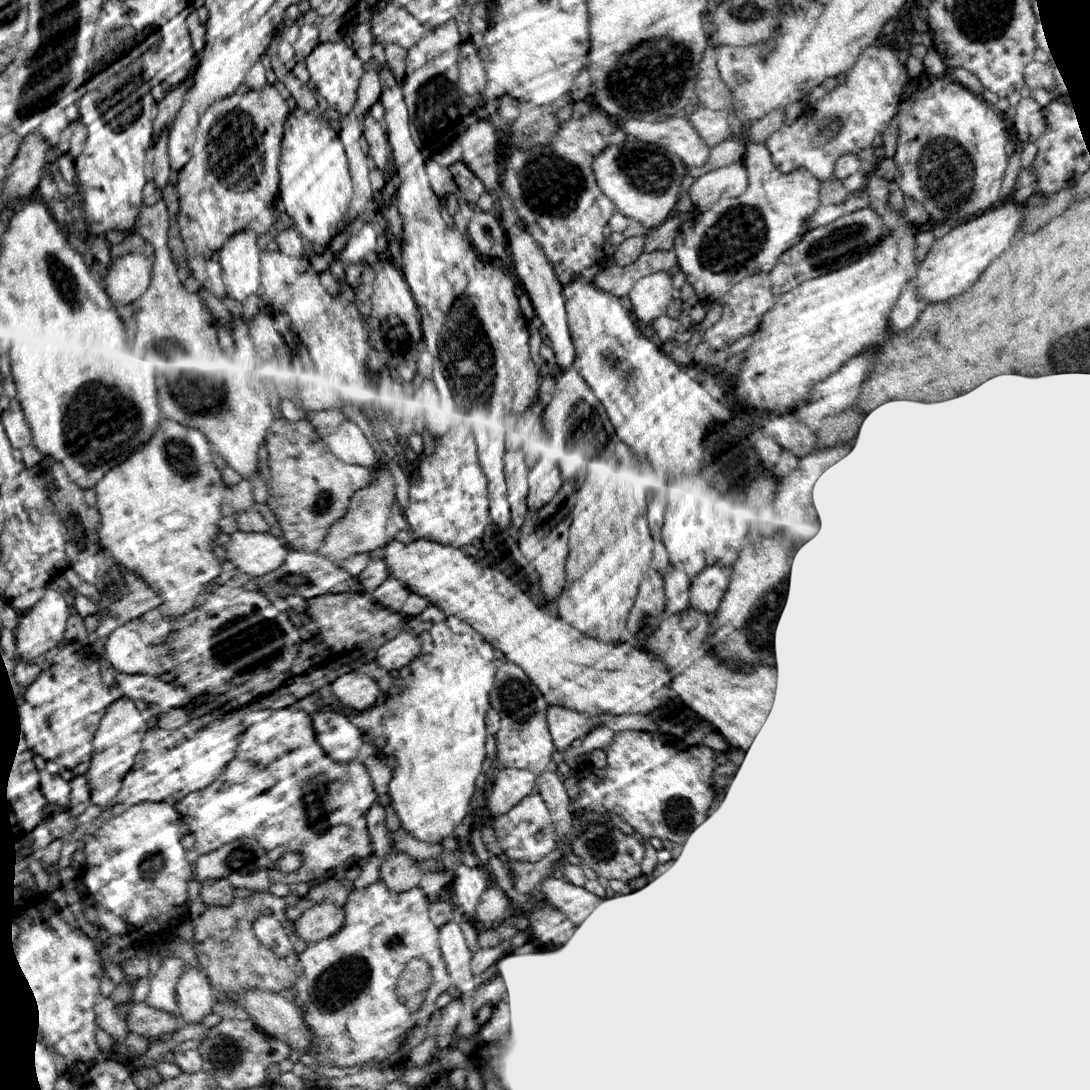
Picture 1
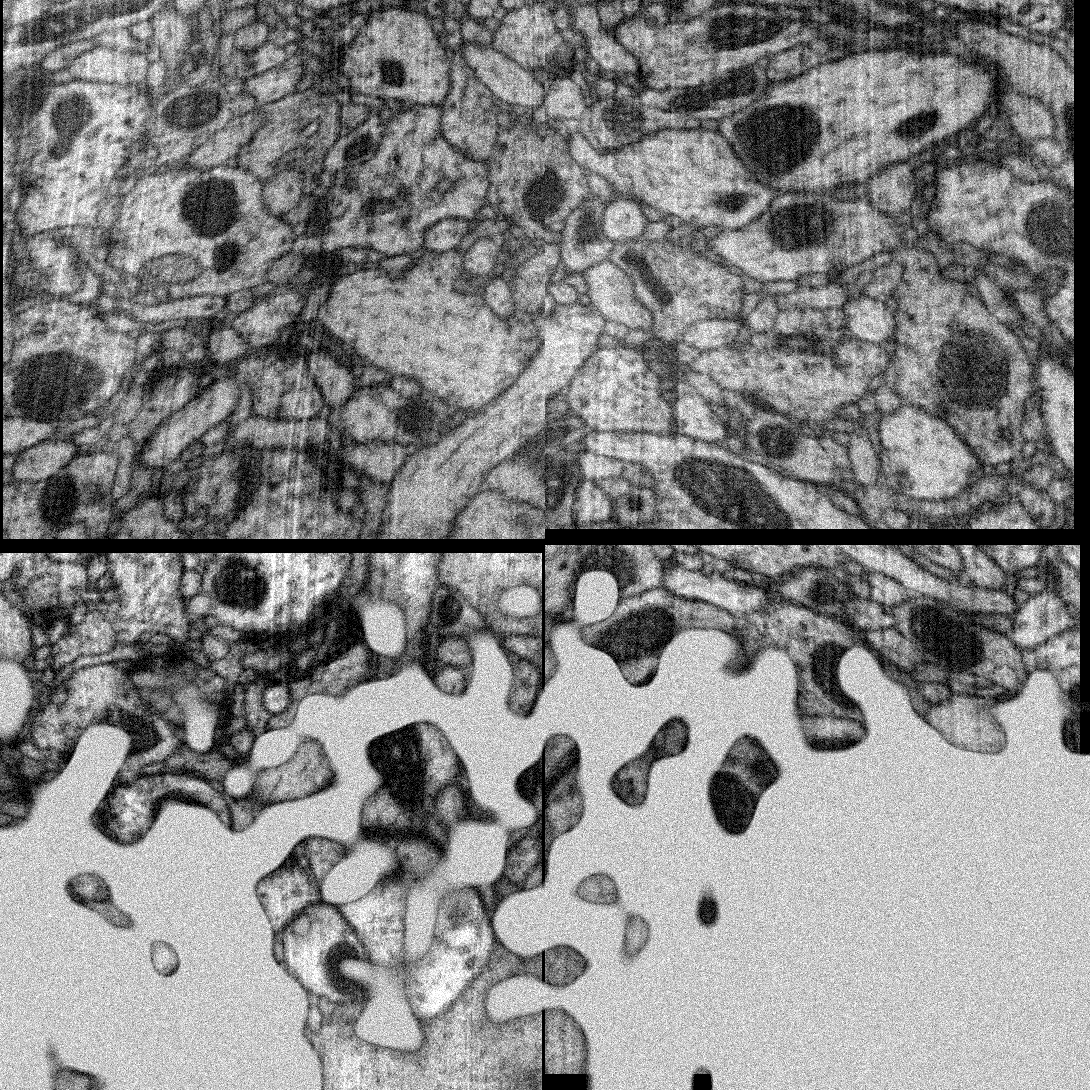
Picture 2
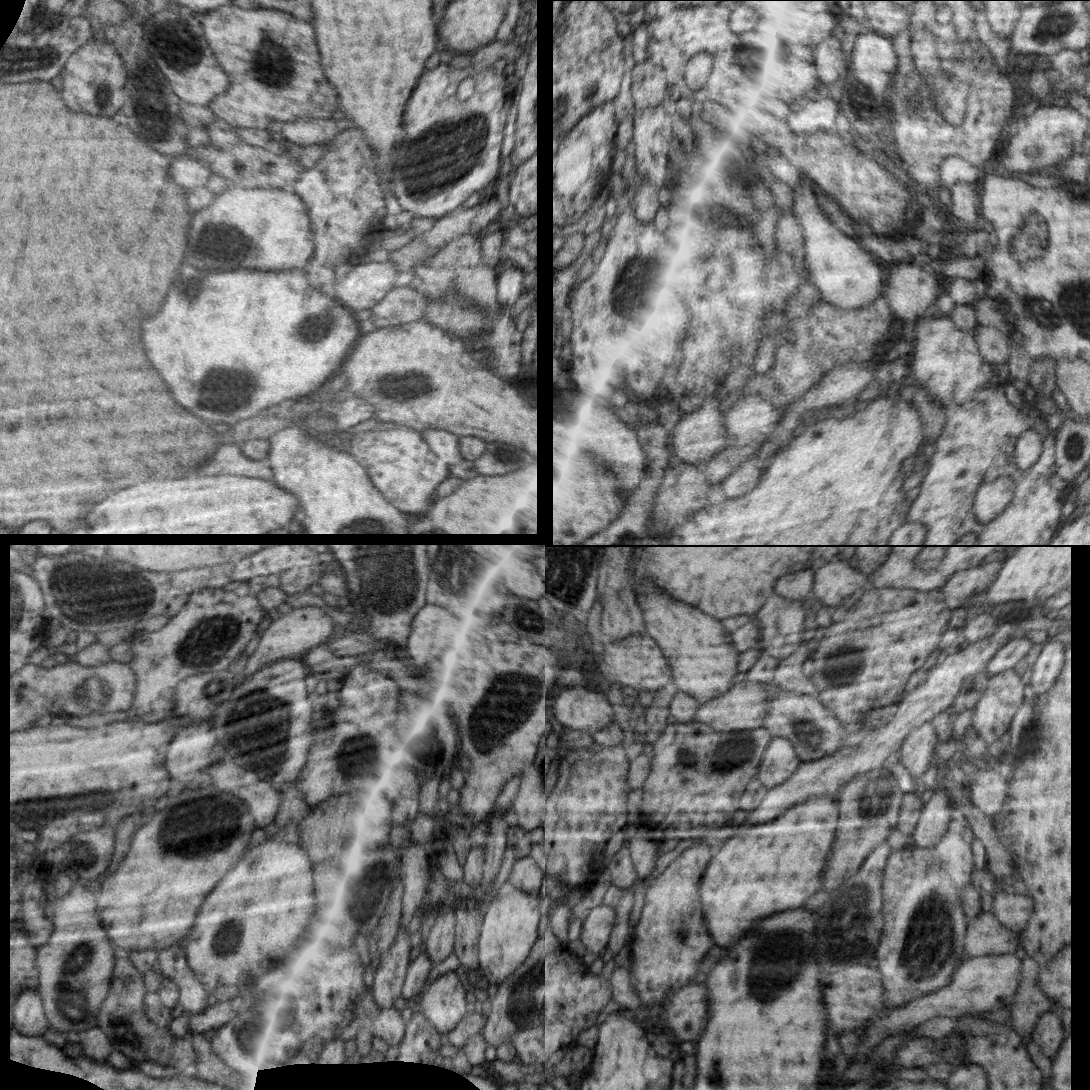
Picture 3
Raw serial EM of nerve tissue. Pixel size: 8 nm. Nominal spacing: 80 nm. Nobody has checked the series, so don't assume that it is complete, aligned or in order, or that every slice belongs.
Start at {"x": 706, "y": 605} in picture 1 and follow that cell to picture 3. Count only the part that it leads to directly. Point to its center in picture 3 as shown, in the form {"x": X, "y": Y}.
{"x": 444, "y": 443}

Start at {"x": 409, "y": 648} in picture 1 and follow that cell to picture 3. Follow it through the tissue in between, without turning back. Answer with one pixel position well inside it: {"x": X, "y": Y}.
{"x": 797, "y": 586}

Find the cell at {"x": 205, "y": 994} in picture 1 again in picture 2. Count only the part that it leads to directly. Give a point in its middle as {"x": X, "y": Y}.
{"x": 276, "y": 84}

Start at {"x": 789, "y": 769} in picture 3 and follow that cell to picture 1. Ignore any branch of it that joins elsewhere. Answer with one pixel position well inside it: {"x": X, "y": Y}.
{"x": 255, "y": 551}

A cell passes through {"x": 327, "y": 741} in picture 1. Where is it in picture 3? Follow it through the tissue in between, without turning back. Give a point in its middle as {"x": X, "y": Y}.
{"x": 906, "y": 540}

